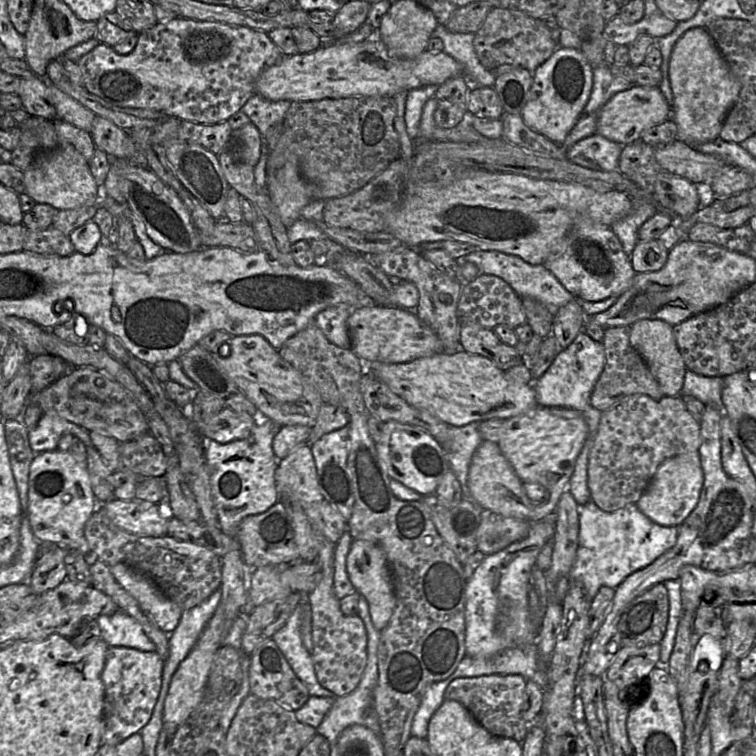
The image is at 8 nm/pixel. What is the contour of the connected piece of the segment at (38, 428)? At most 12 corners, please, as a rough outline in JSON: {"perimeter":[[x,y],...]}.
{"perimeter":[[55,412],[28,430],[36,454],[55,450],[65,433],[93,445],[88,430]]}

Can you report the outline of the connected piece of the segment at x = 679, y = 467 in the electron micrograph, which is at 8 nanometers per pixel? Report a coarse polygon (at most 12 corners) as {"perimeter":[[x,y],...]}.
{"perimeter":[[698,451],[658,467],[636,503],[661,526],[679,526],[704,482]]}

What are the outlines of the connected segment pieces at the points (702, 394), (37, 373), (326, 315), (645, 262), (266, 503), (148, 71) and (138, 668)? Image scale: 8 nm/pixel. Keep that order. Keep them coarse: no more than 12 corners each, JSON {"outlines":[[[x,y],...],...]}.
{"outlines":[[[687,369],[681,394],[724,415],[723,377]],[[49,353],[30,357],[31,392],[75,367]],[[346,304],[330,306],[314,323],[331,343],[350,348]],[[658,239],[638,241],[631,254],[636,273],[658,271],[668,254]],[[259,413],[247,439],[205,439],[218,525],[242,520],[279,501],[273,439]],[[175,17],[77,65],[107,103],[227,121],[282,57],[263,31]],[[108,648],[102,744],[148,723],[162,687],[156,651]]]}

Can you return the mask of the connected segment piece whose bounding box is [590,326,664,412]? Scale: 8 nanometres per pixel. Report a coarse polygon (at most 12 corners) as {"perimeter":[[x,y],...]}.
{"perimeter":[[630,326],[607,327],[605,365],[590,395],[601,412],[629,396],[664,393],[631,346]]}

